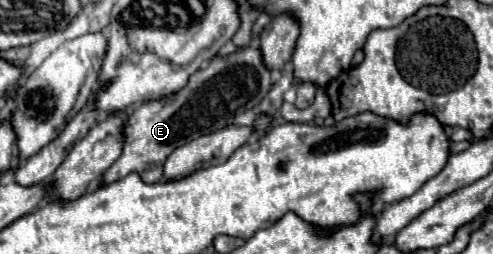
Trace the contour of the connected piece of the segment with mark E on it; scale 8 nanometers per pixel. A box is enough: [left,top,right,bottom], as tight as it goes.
[102,46,270,184]

